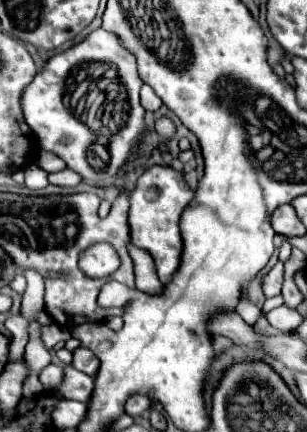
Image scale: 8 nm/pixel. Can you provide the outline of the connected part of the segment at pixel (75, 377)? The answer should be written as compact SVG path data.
M72 365L64 367L64 379L62 383L52 389L54 393L58 393L64 399L78 399L78 401L88 401L90 393L94 389L94 379L78 369L74 369Z

